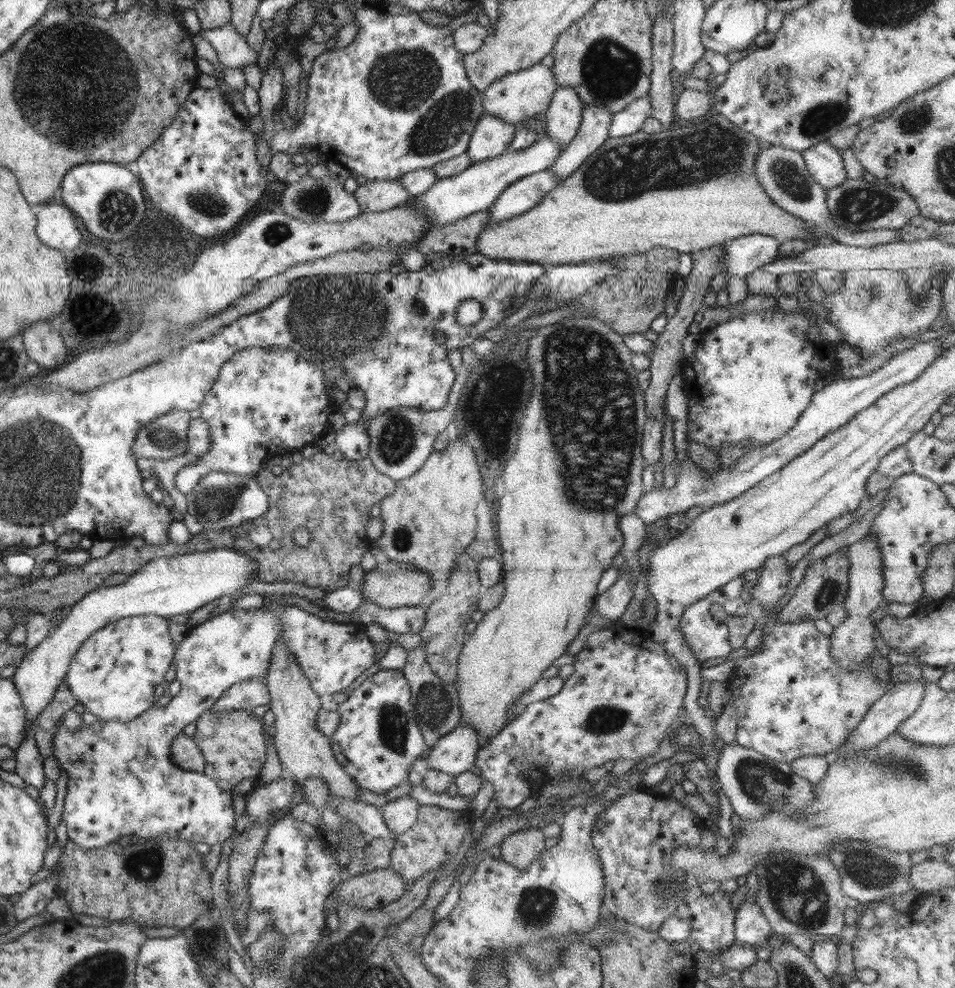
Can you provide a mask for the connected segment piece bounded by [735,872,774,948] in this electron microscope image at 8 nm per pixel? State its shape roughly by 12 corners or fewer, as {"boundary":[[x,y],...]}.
{"boundary":[[747,875],[749,892],[736,914],[736,944],[752,948],[774,932],[752,900],[758,876]]}

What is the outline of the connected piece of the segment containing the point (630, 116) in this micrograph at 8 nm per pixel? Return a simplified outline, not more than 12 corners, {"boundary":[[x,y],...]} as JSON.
{"boundary":[[648,96],[612,115],[610,137],[640,131],[649,114]]}

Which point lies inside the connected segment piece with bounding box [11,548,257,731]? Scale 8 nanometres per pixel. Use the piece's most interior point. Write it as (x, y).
(179, 584)

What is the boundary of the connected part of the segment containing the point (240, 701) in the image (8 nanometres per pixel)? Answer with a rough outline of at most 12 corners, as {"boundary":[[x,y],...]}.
{"boundary":[[261,680],[228,687],[210,712],[243,710],[269,702]]}

